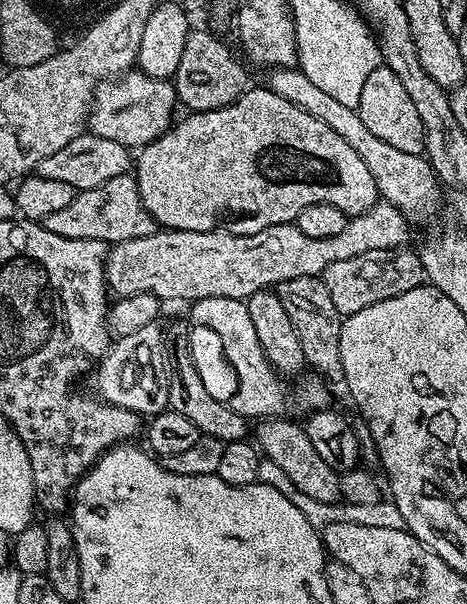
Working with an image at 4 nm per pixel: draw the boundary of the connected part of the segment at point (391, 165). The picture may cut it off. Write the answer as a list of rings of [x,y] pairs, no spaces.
[[[290,67],[287,69],[270,69],[267,76],[267,88],[275,91],[275,95],[283,95],[287,103],[295,103],[307,115],[315,115],[319,123],[327,123],[335,131],[335,135],[343,135],[355,151],[359,151],[359,159],[367,163],[367,168],[371,170],[371,176],[375,178],[375,187],[378,194],[384,200],[390,201],[400,213],[405,214],[410,219],[416,219],[420,213],[433,213],[437,209],[437,189],[439,182],[437,173],[429,165],[429,158],[416,153],[407,155],[407,151],[399,151],[396,147],[391,147],[391,143],[383,143],[383,139],[375,139],[375,134],[367,131],[363,127],[363,119],[359,119],[356,109],[343,107],[343,103],[331,99],[317,86],[303,75],[299,67]]]

